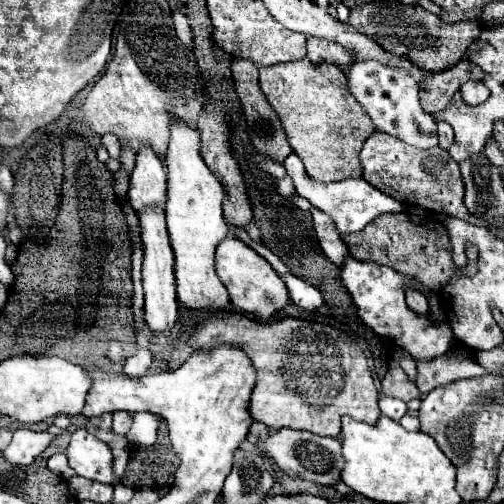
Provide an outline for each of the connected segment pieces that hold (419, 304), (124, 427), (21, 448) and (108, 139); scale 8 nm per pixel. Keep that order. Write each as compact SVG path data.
M405 288L405 296L407 296L407 304L413 312L417 314L427 314L429 312L429 304L427 304L427 298L415 290L415 288Z
M115 412L113 414L113 430L117 434L127 434L131 428L131 414L129 412Z
M21 428L13 434L11 444L1 454L11 464L27 466L51 444L53 438L55 438L55 434L51 434L47 430L35 432L35 430L29 430L29 428Z
M105 134L103 138L101 138L101 142L103 142L103 146L107 148L107 152L109 152L109 156L111 158L115 158L115 160L119 160L121 156L121 144L119 144L119 140L117 140L117 136L113 136L113 134Z

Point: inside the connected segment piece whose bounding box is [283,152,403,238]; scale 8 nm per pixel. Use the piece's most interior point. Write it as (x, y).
(352, 204)

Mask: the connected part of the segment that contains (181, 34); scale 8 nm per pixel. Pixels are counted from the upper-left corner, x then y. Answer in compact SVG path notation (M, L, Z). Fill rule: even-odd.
M175 12L173 14L173 22L175 22L175 32L177 32L177 38L187 44L189 48L193 46L193 40L191 40L191 28L189 28L189 22L187 18L181 14L181 12Z

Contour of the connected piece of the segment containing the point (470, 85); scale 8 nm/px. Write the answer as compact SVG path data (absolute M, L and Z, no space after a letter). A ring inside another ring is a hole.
M469 80L469 82L461 84L459 92L461 92L463 100L465 100L469 106L483 104L483 102L489 98L489 90L487 90L485 84L479 82L479 80Z

